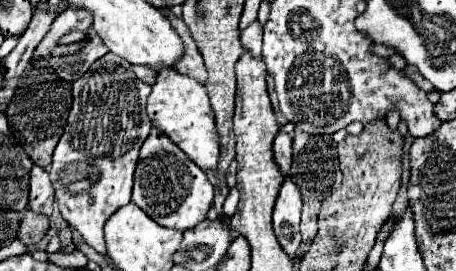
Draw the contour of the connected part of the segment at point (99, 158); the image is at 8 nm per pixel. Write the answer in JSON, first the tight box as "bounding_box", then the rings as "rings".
{"bounding_box":[49,52,151,254],"rings":[[[111,52],[73,82],[73,106],[65,132],[53,152],[49,176],[63,220],[79,230],[83,240],[101,254],[105,254],[105,220],[131,202],[139,148],[151,132],[151,120],[145,112],[149,92],[151,86],[133,74],[131,64]]]}

